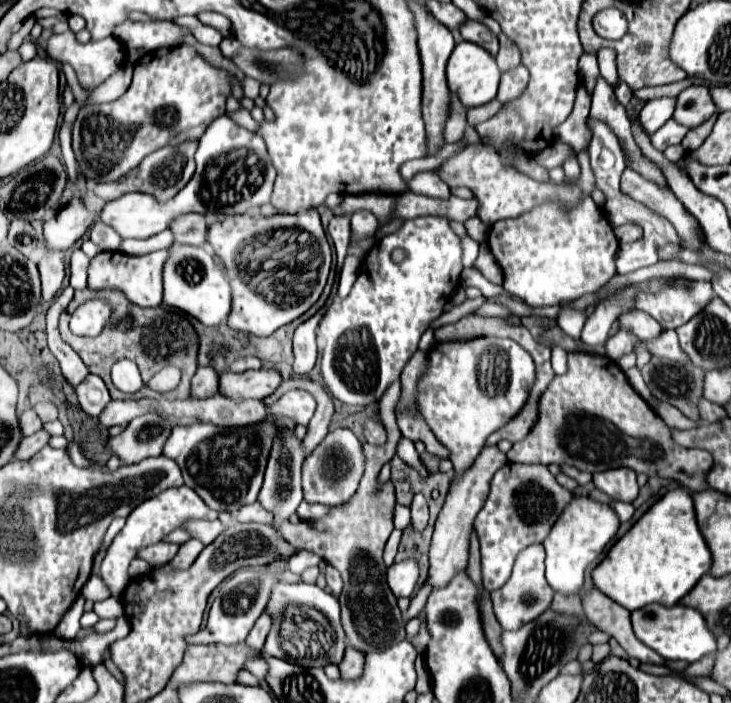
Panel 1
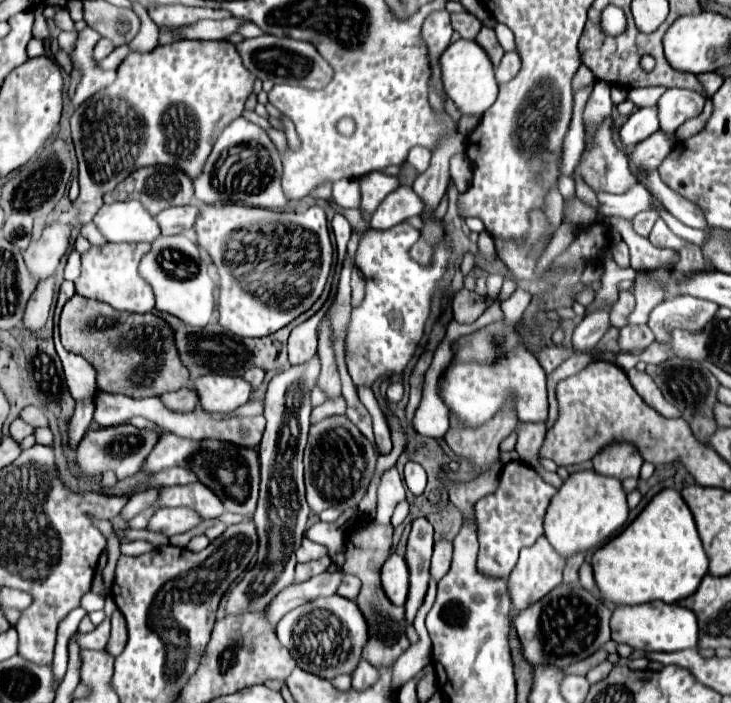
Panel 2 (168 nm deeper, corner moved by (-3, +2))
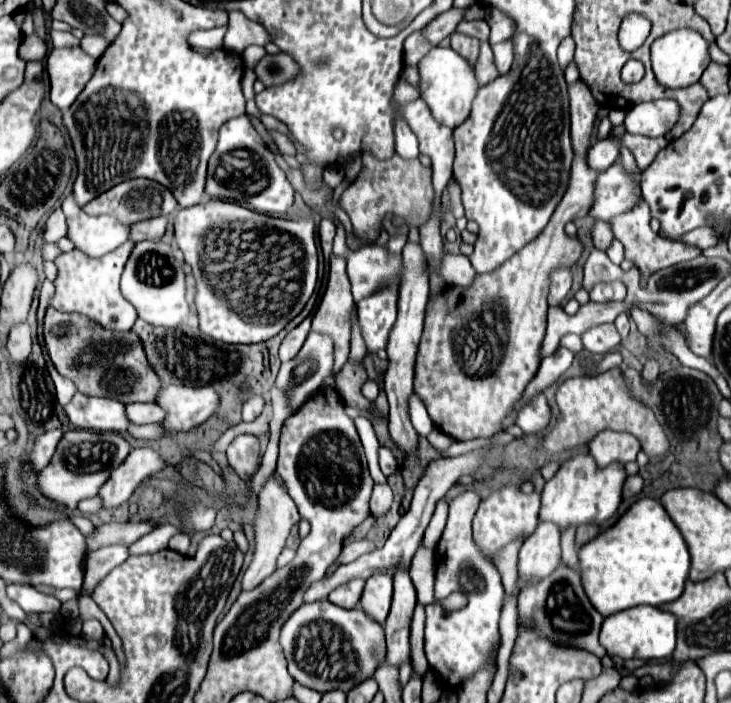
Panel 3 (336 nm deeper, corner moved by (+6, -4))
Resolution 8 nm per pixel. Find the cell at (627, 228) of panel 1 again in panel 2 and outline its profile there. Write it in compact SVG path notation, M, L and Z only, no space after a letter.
M651 210L639 212L639 214L631 220L631 226L633 226L633 230L635 230L639 236L649 238L649 232L651 232L651 228L653 228L653 224L655 224L657 218L659 218L657 212L651 212Z

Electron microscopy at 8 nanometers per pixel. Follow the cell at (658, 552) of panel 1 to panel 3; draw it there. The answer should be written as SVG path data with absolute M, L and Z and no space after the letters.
M636 500L616 524L578 548L580 578L592 606L606 618L640 604L660 606L676 600L688 580L690 556L682 534L658 500Z

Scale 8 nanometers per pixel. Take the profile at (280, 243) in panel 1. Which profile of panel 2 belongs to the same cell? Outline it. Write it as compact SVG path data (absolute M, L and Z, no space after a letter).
M237 204L227 206L203 206L197 218L199 246L207 250L219 268L219 324L237 336L269 336L287 326L299 314L307 312L321 296L331 262L333 246L329 240L327 220L321 206L313 206L305 212L271 212L263 208L245 208Z

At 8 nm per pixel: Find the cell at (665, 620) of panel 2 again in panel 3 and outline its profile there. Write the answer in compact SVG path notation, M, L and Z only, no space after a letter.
M634 606L622 612L616 612L602 622L600 644L610 656L624 660L644 658L644 660L662 660L672 656L676 646L676 616L662 612L656 606Z

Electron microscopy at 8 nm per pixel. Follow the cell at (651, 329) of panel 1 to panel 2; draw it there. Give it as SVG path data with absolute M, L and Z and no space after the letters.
M659 268L655 272L637 274L637 288L635 288L637 306L627 318L629 324L647 324L649 322L649 314L651 314L653 306L657 306L659 302L665 300L661 282L665 280L667 272L669 272L669 268Z

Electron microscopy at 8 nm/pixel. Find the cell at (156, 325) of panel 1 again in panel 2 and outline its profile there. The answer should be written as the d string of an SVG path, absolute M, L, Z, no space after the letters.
M75 294L63 306L59 330L65 350L79 354L93 364L97 370L97 388L101 392L145 398L179 390L189 382L189 370L185 370L173 342L173 328L151 312L119 312L105 302Z

